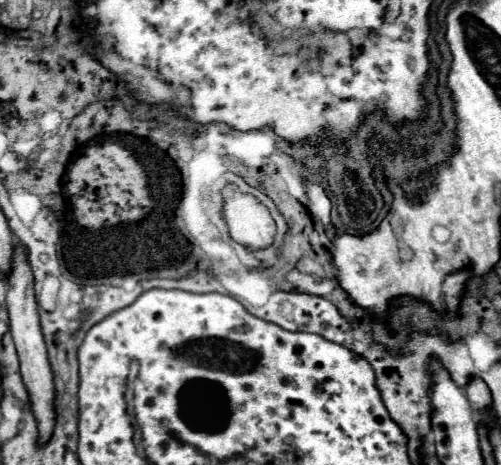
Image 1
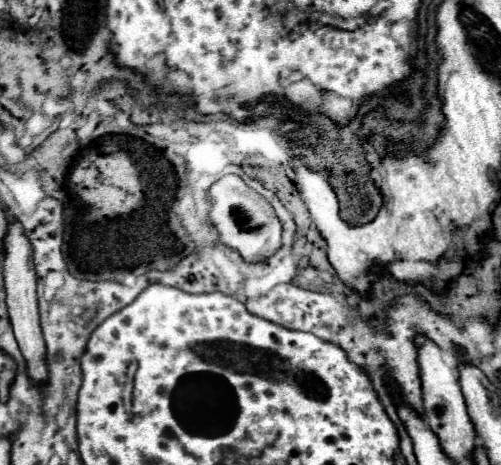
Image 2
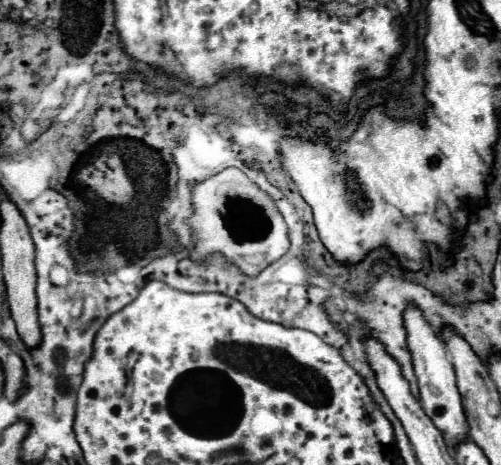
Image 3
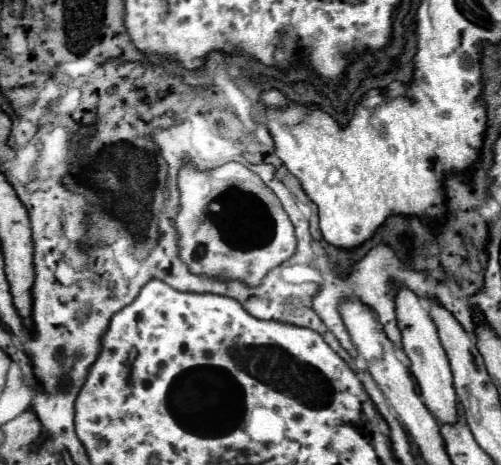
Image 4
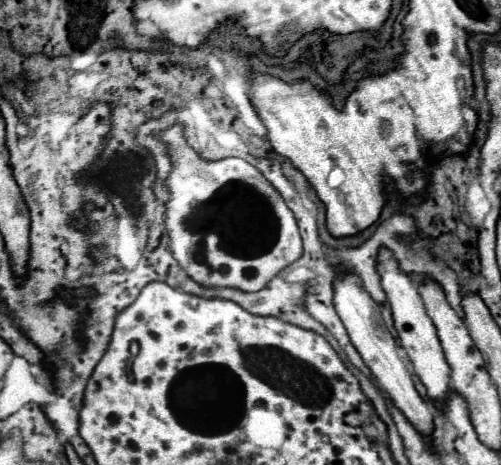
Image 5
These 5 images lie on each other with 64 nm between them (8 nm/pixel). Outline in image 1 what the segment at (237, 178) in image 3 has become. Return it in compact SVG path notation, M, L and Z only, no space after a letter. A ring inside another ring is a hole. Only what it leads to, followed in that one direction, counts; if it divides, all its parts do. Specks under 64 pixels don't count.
M234 184L222 190L222 218L226 220L230 238L248 250L262 250L274 242L276 222L268 208L252 194L240 192Z

